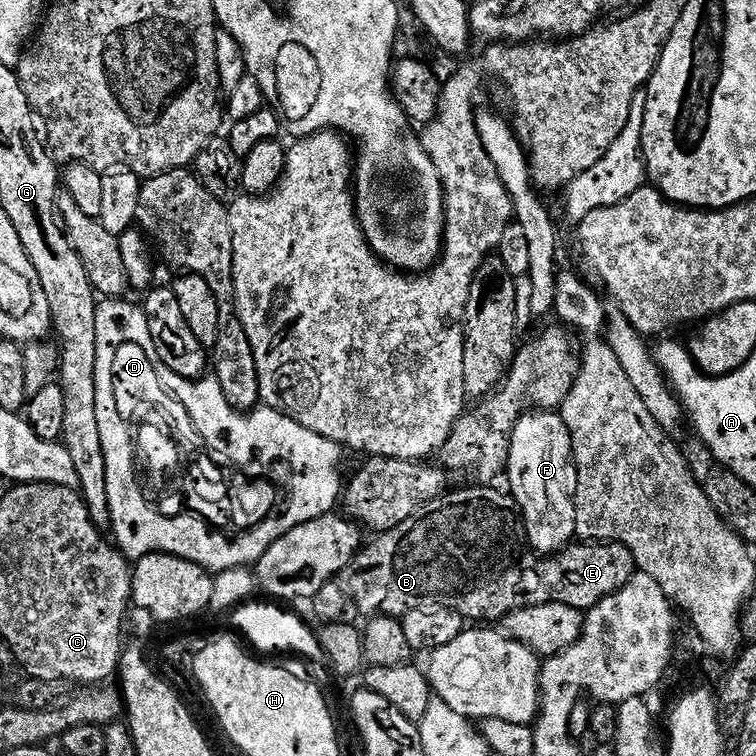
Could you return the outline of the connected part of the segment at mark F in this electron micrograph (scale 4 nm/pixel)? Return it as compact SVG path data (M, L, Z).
M532 410L521 416L510 438L507 476L507 487L520 510L524 533L533 552L551 556L577 539L576 466L572 462L570 434L559 414L552 410Z

